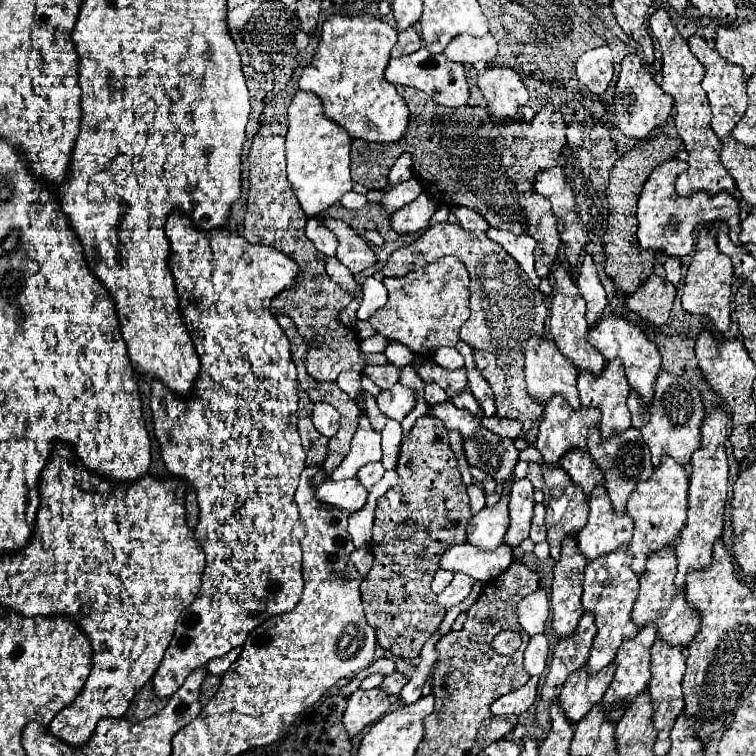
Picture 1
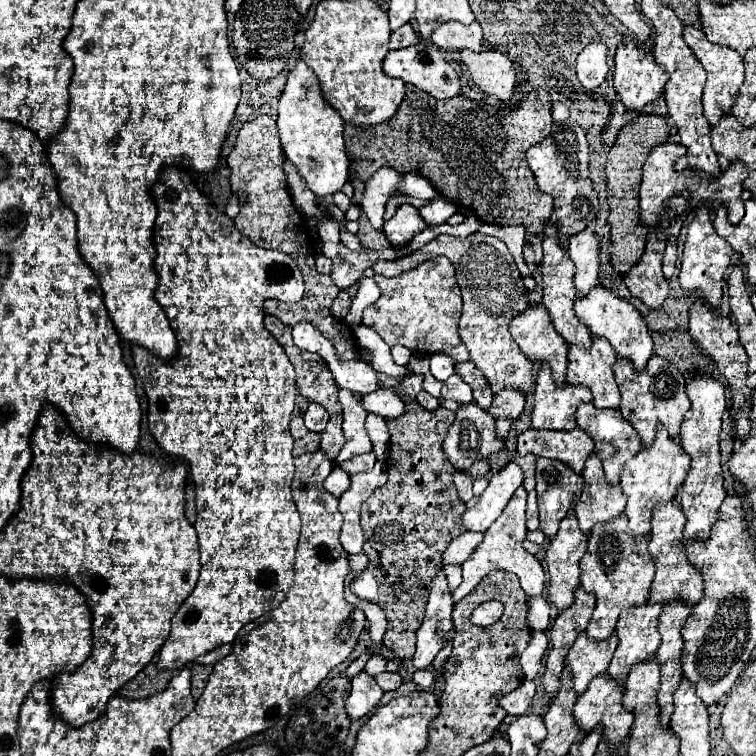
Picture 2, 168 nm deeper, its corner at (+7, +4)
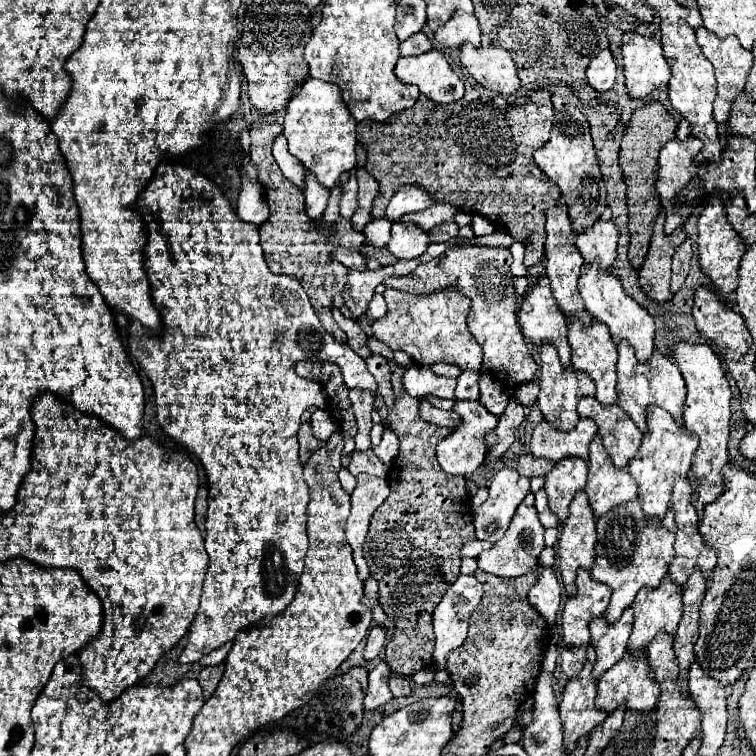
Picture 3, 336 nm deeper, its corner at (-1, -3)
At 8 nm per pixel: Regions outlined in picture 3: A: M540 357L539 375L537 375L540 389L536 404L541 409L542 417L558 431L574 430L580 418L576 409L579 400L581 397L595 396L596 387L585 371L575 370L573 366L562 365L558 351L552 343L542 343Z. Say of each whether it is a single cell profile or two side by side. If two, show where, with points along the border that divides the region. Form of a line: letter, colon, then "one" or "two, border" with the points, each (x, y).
A: one

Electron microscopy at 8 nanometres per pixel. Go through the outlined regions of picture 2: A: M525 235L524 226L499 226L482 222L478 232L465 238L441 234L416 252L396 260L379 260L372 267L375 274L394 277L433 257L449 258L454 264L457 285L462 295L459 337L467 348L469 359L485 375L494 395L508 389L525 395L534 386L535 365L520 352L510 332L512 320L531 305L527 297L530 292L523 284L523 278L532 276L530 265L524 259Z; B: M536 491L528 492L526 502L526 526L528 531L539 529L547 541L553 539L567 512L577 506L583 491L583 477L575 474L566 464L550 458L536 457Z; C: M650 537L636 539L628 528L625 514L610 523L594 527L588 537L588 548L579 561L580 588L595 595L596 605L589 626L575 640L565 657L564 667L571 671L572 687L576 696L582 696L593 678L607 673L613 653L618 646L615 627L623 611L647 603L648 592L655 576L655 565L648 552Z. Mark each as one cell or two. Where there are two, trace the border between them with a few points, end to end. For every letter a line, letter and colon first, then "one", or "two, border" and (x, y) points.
A: two, border (478, 232), (493, 235), (500, 239), (505, 244), (516, 268), (523, 277)
B: two, border (536, 491), (539, 515), (538, 528)
C: two, border (585, 632), (585, 636), (592, 642), (600, 642), (603, 639), (607, 639), (613, 632)

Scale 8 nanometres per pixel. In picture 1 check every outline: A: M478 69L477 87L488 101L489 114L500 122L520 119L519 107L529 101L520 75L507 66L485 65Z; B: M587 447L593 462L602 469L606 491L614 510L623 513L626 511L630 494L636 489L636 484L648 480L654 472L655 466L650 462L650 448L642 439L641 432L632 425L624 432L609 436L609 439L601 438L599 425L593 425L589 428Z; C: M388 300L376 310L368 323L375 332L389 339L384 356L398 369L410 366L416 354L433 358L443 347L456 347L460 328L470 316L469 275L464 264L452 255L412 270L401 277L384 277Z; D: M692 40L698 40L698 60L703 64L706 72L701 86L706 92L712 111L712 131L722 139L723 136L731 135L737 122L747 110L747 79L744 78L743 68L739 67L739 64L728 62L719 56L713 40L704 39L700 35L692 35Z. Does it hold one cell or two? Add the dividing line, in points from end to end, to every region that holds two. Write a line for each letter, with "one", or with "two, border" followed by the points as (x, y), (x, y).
A: one
B: one
C: two, border (389, 341), (394, 340), (403, 343), (415, 354)
D: one

